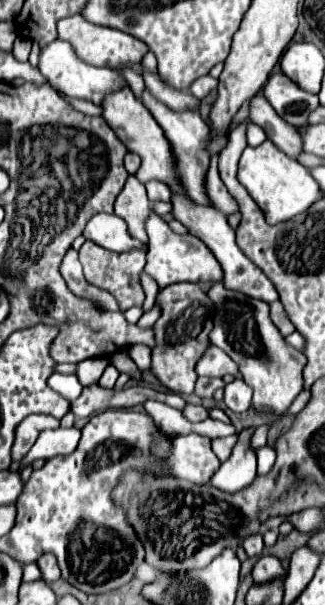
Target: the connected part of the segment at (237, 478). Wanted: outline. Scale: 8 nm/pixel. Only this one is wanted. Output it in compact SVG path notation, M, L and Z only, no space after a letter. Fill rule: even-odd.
M254 430L240 432L240 440L232 450L232 456L222 462L210 484L222 492L240 492L256 480L256 454L250 448L250 436Z

